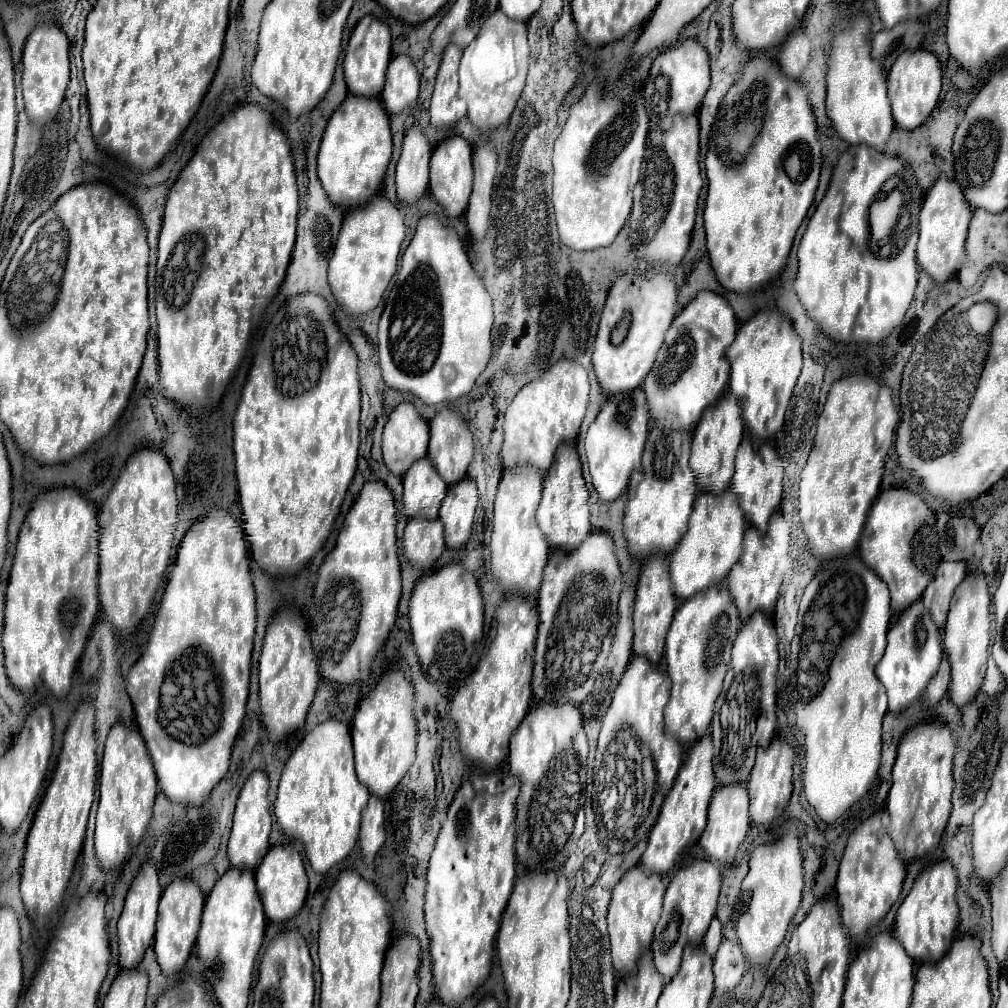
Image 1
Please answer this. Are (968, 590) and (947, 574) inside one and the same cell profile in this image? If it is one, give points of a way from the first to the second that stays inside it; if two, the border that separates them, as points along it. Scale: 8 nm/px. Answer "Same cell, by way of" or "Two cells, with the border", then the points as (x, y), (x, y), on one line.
Two cells, with the border (942, 630), (947, 622), (949, 605), (954, 590), (964, 580), (970, 569)

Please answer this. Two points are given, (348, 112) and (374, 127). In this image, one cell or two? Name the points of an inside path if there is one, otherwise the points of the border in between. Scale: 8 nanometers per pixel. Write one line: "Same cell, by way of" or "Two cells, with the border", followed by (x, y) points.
Same cell, by way of (360, 113)

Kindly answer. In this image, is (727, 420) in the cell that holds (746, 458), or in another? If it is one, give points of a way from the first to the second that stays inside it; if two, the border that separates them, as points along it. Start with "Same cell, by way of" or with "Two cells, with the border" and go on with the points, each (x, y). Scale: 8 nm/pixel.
Two cells, with the border (729, 489), (735, 474), (735, 457), (746, 434)

